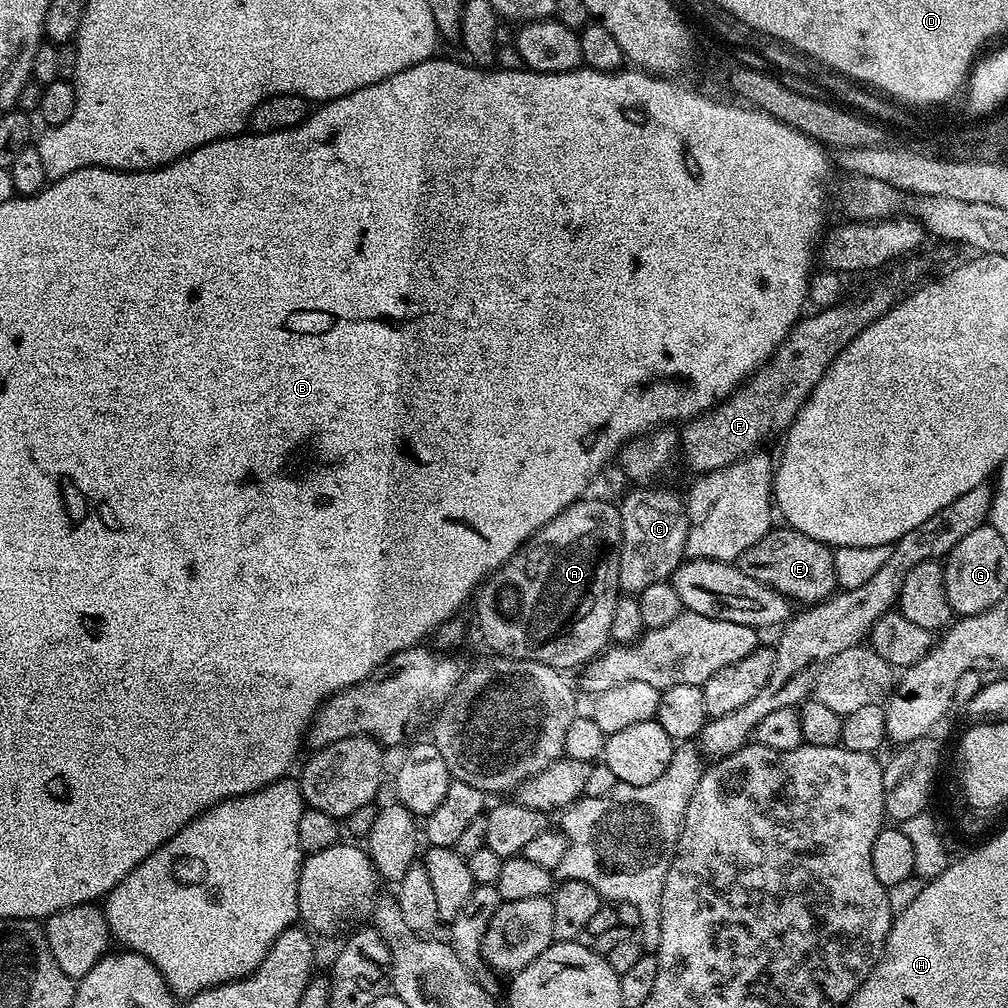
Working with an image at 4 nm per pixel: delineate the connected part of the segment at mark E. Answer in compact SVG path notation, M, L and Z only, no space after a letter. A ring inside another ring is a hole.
M774 526L750 550L740 555L740 571L750 574L767 588L778 590L778 594L800 606L811 606L827 600L837 591L835 558L829 545L818 542L806 534L787 526ZM797 600L797 601L796 601Z

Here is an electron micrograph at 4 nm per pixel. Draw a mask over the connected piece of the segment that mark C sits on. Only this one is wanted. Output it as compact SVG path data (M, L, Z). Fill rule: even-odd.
M636 486L620 501L620 525L624 540L620 544L620 573L618 582L621 593L639 594L648 586L667 581L685 559L684 547L688 537L688 513L683 499L660 488L664 486Z

